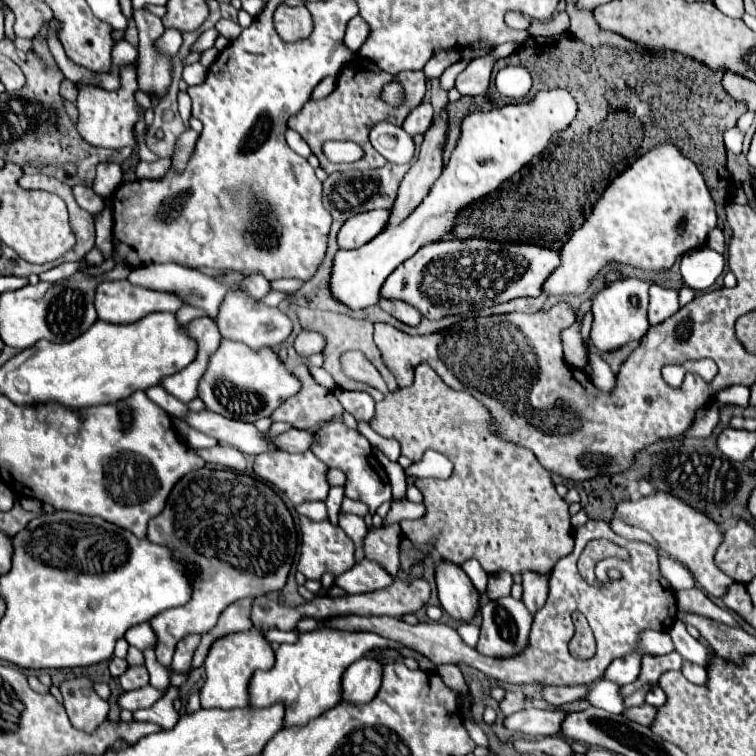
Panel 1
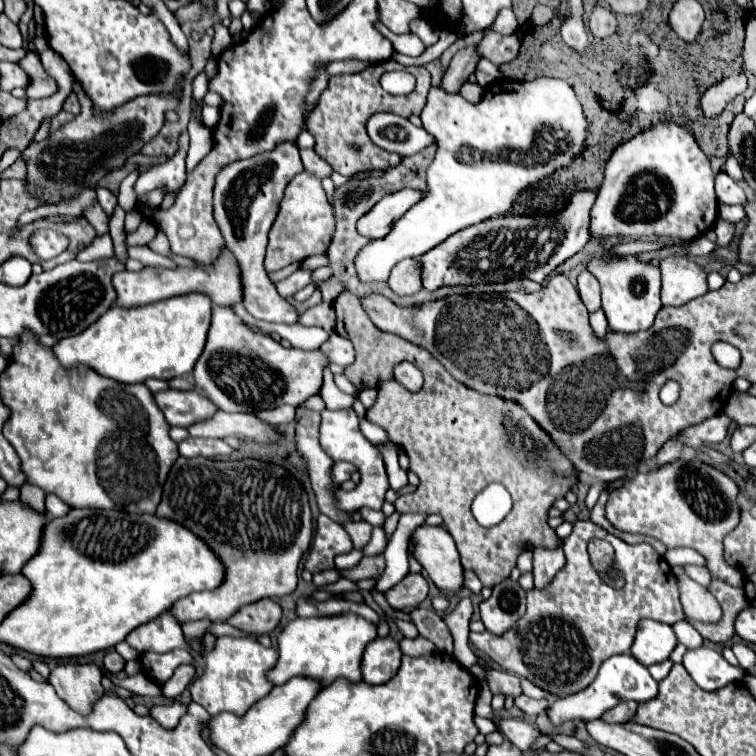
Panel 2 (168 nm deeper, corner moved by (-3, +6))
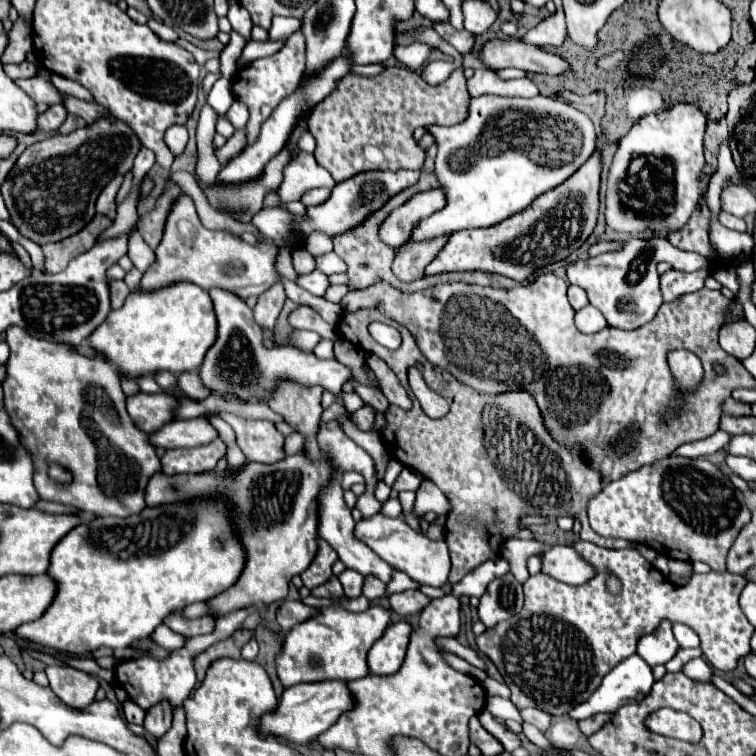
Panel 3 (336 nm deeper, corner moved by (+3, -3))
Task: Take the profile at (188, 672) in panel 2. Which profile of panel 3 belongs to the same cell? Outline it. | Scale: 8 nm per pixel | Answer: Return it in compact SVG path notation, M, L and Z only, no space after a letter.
M158 703L154 706L154 709L150 709L146 713L144 719L144 729L148 733L152 733L156 739L160 739L172 725L172 709L168 703Z

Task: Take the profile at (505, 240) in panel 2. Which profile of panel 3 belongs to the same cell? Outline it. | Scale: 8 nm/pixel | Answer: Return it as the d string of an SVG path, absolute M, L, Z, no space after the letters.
M596 149L590 159L570 177L566 183L542 193L524 211L508 217L486 229L462 229L450 235L448 245L426 267L426 275L444 271L494 271L510 277L518 283L530 279L530 275L550 263L566 259L574 253L594 231L598 219L598 191L602 173L602 151Z

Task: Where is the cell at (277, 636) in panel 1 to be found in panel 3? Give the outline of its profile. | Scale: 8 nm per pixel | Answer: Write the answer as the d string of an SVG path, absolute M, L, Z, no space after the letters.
M160 625L160 627L150 635L150 641L156 643L158 647L162 647L162 649L174 651L174 649L182 647L182 643L184 643L186 639L182 639L180 635L174 635L174 631L170 631L166 625Z

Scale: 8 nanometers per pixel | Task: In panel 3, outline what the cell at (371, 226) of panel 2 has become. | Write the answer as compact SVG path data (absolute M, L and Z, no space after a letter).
M442 187L414 195L410 201L406 201L406 205L398 207L386 219L386 223L382 223L382 231L380 231L382 241L390 243L390 247L404 245L410 239L416 223L434 215L444 205L446 205L446 191Z

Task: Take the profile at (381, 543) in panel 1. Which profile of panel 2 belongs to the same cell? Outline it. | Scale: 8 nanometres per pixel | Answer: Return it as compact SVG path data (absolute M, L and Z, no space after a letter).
M376 554L376 556L366 556L358 562L358 566L354 566L352 570L342 570L340 574L352 582L362 580L362 578L380 578L384 574L386 568L386 560L384 554Z

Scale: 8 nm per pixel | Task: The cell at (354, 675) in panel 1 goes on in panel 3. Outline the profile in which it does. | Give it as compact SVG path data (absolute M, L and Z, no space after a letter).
M398 621L390 625L368 653L370 673L390 675L398 671L410 643L410 633L412 633L412 625L408 621Z

